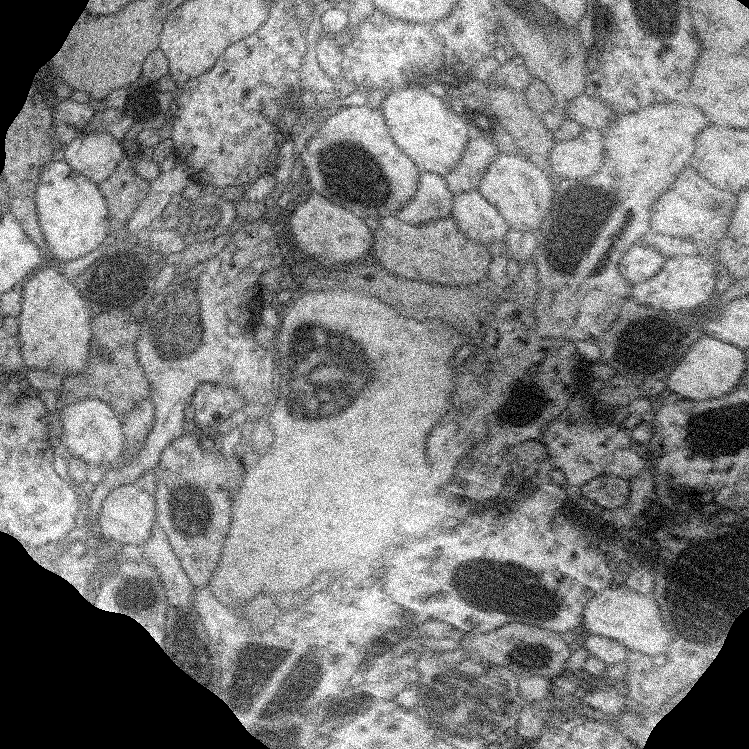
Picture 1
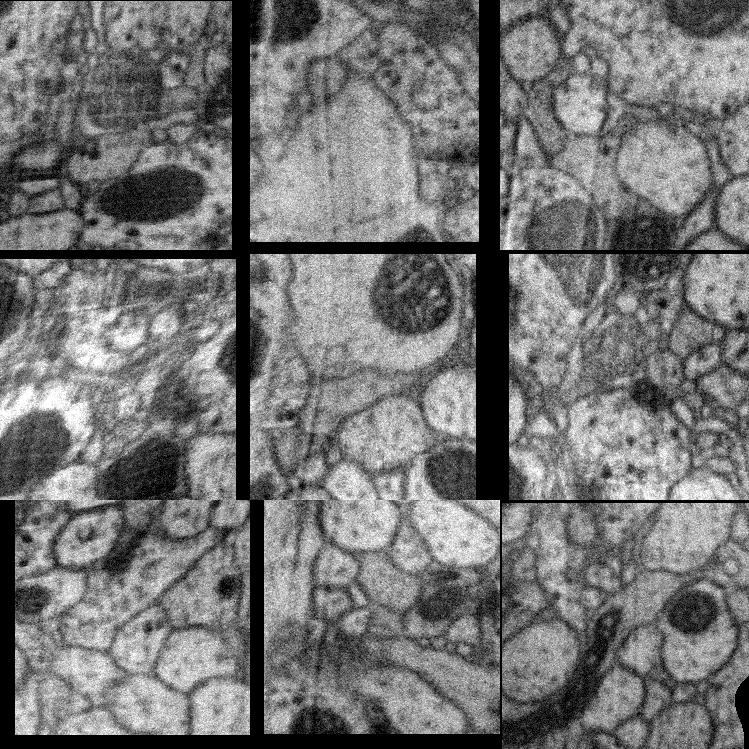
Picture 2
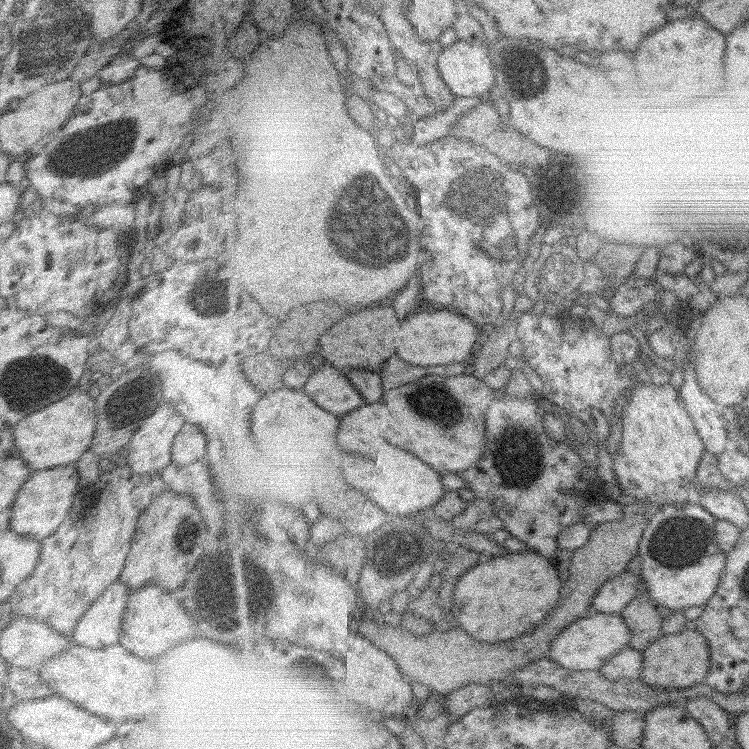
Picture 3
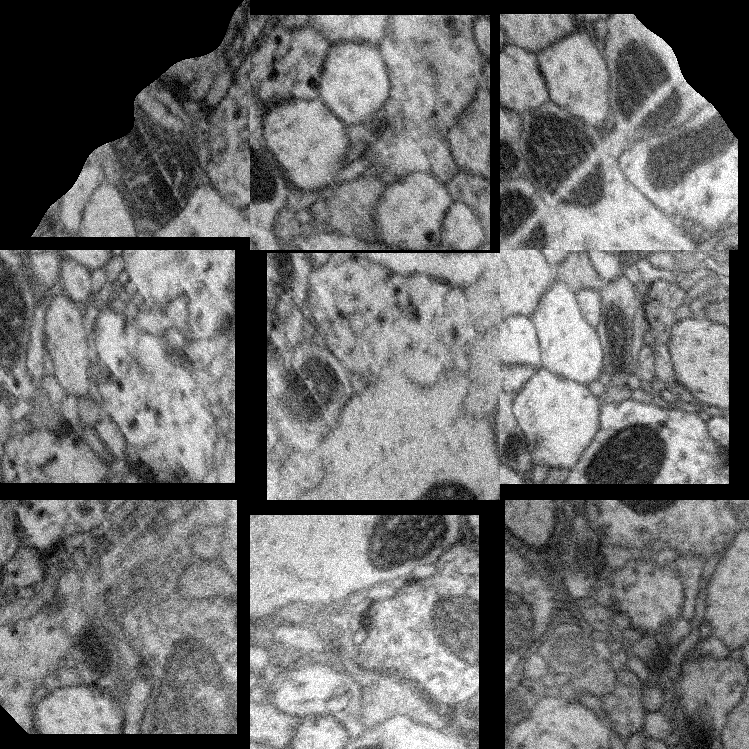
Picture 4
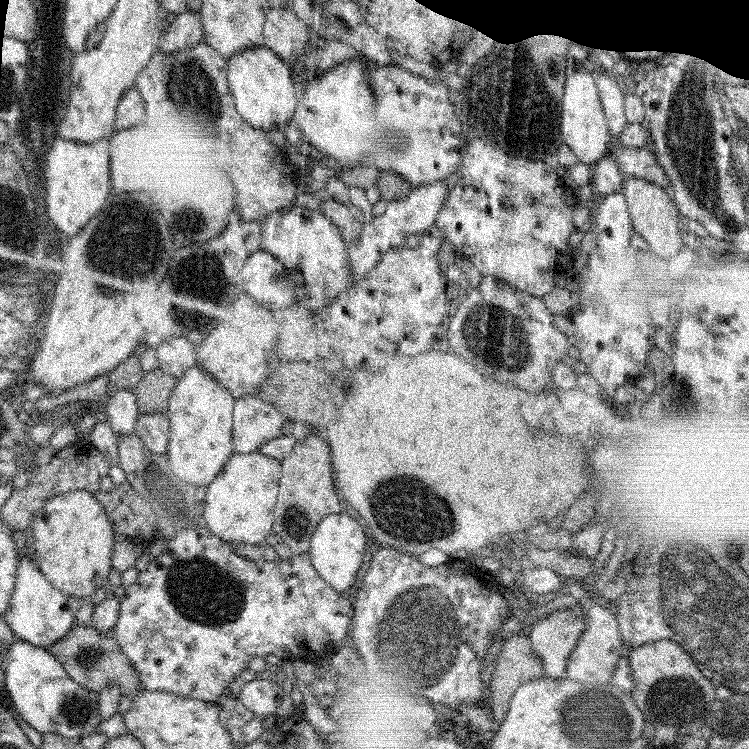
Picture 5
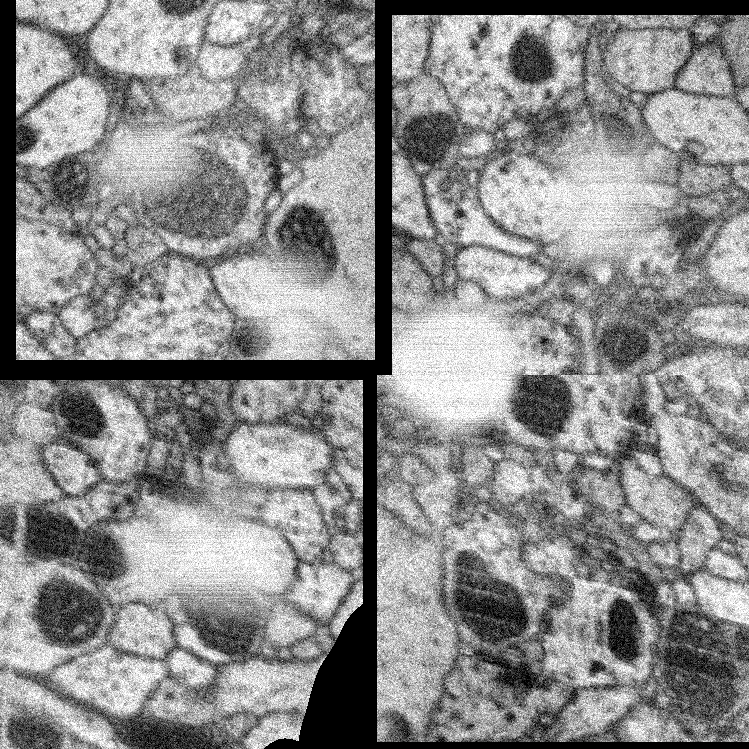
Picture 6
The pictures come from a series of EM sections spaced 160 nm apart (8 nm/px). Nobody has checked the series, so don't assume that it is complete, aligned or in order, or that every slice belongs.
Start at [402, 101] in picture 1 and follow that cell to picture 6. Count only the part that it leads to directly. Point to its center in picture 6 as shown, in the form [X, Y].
[709, 130]

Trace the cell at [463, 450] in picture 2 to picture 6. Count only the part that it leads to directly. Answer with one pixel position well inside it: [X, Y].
[649, 62]

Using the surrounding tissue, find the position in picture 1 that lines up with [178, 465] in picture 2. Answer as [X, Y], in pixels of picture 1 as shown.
[621, 337]

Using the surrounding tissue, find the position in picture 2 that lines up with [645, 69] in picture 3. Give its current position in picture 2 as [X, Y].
[720, 133]

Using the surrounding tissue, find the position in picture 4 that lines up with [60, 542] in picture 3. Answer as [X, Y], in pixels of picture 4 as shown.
[406, 77]

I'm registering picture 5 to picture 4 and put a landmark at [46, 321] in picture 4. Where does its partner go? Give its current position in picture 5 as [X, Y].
[654, 190]

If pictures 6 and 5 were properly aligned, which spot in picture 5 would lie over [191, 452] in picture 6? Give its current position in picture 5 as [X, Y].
[331, 172]

